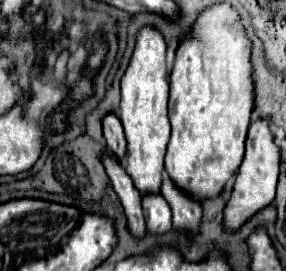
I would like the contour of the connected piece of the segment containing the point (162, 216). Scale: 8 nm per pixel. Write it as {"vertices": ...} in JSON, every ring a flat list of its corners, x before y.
{"vertices":[[143,192,141,204,149,232,163,234,171,228,171,208,159,192]]}

